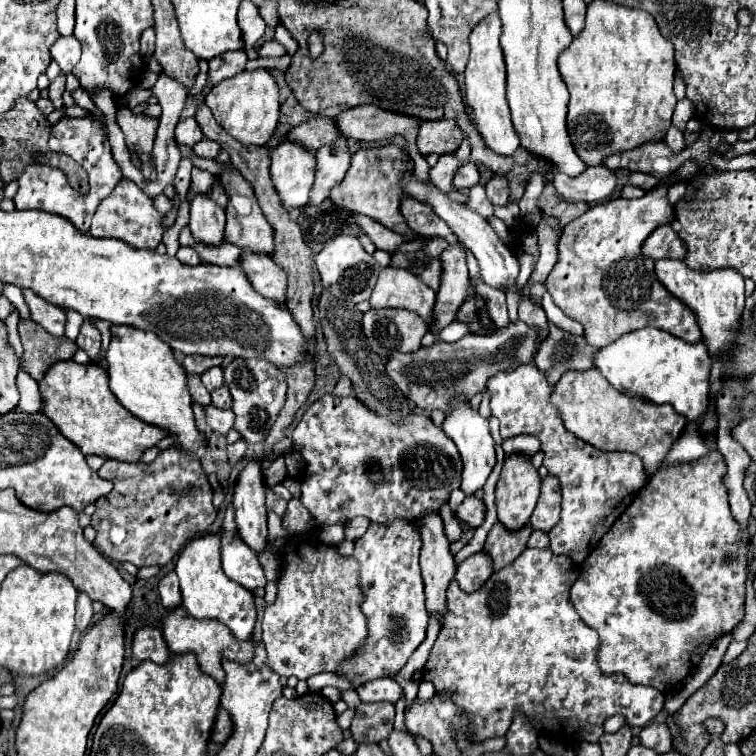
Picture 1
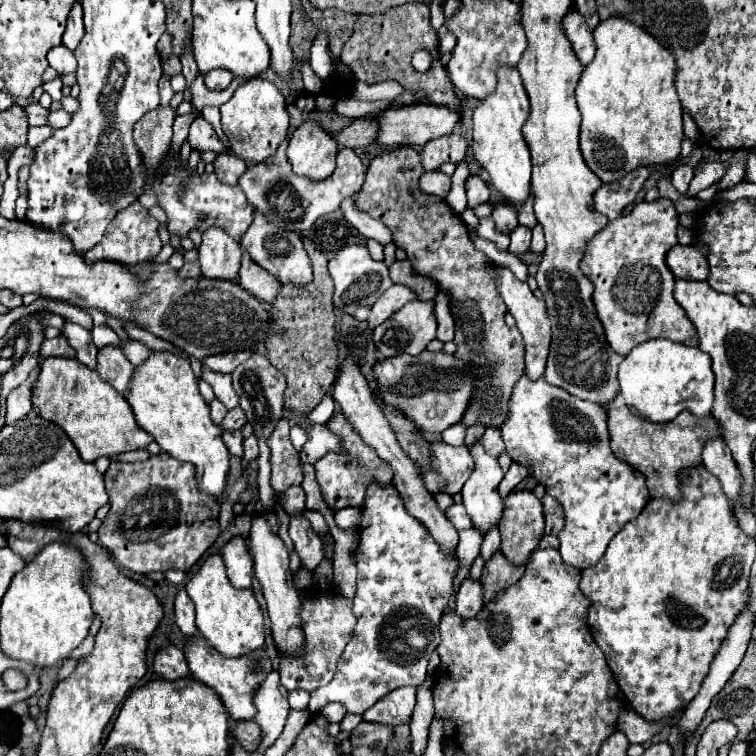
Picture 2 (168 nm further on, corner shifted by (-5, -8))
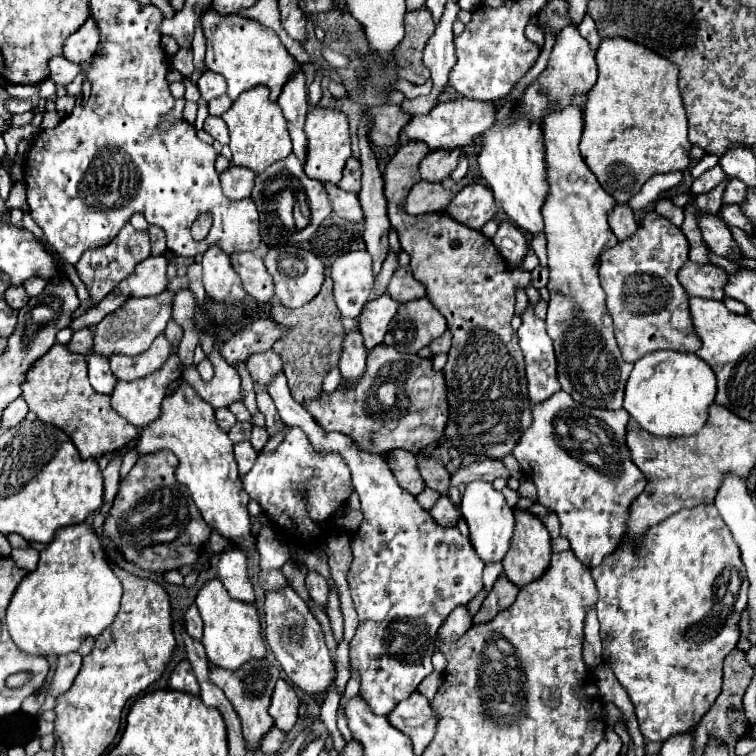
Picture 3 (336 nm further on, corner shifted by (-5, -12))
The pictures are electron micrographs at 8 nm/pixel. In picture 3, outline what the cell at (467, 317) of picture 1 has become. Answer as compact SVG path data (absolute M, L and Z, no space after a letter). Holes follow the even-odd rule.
M410 140L402 144L396 152L396 156L390 160L390 164L384 170L384 188L386 188L386 200L388 200L388 216L392 226L398 230L400 246L404 252L410 254L410 268L418 282L426 286L426 294L430 302L444 314L448 320L448 330L452 332L452 348L448 352L448 362L444 366L444 378L446 378L446 392L448 392L448 424L444 430L446 440L450 446L454 446L458 452L474 454L478 460L492 458L502 460L508 454L512 454L512 448L518 444L524 428L532 424L532 412L530 412L530 398L528 398L528 384L526 384L526 372L524 372L524 356L518 346L518 336L510 326L510 320L514 316L514 298L518 288L528 288L532 284L532 276L524 268L512 270L504 256L496 252L490 238L486 238L482 232L472 230L454 218L450 218L446 212L432 212L432 214L420 214L410 216L400 206L410 192L410 188L420 180L418 164L420 160L430 152L426 144L420 144L418 140Z

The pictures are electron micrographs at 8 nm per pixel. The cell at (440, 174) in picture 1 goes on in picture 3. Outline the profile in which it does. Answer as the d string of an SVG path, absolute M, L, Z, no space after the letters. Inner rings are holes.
M416 182L404 200L404 210L412 216L426 214L426 212L444 212L450 200L454 198L452 190L444 184L434 182Z

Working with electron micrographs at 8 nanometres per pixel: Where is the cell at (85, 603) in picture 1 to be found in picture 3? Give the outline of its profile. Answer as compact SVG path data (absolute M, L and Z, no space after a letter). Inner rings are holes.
M72 652L72 654L64 654L58 658L58 666L56 666L56 672L54 672L54 678L50 682L50 694L54 698L62 696L74 682L78 670L80 670L80 664L82 664L82 656L78 652Z

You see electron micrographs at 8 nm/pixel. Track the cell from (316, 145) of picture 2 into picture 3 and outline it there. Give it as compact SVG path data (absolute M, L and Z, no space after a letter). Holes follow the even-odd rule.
M316 106L308 112L304 132L308 136L308 158L304 164L304 172L320 182L334 182L338 184L342 178L342 170L346 160L350 158L350 126L348 116L336 108L322 108Z

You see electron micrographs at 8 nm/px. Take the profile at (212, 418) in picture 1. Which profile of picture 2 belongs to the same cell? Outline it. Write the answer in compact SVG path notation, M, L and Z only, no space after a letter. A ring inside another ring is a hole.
M224 430L222 440L224 440L224 444L228 446L228 450L230 450L234 456L242 456L242 434L240 434L240 430L234 430L234 432Z

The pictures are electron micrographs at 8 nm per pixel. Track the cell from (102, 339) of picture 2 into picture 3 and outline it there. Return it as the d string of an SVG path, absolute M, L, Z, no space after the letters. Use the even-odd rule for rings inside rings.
M160 334L154 344L138 354L138 356L110 356L110 368L112 368L112 374L118 378L118 380L138 380L138 378L144 378L144 376L150 376L152 372L160 370L162 364L172 356L176 354L176 348L166 340L164 334Z

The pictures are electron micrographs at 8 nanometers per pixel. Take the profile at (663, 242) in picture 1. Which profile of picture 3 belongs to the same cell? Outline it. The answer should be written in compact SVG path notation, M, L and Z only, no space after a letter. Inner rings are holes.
M686 262L686 266L678 272L678 280L690 296L724 300L724 286L728 282L728 274L714 264L698 266L694 262Z

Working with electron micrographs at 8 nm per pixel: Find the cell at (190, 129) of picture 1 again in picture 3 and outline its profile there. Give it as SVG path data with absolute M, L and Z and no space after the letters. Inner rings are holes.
M208 116L206 124L204 124L204 130L214 140L218 140L220 144L228 144L228 126L226 126L226 122L220 116Z

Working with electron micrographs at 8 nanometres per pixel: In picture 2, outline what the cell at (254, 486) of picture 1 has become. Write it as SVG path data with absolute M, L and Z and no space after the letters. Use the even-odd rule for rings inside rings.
M254 514L252 526L250 526L250 534L248 534L248 542L250 542L250 552L254 556L256 578L262 584L264 598L266 598L266 604L268 604L268 614L270 614L270 620L272 620L274 642L282 650L294 654L296 648L300 648L300 644L302 644L300 618L298 618L300 592L292 584L292 572L288 568L288 550L286 550L282 538L272 532L272 528L270 528L270 524L268 524L264 514Z

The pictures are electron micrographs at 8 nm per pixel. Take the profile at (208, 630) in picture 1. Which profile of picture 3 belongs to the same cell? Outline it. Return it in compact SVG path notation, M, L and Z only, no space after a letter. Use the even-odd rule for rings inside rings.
M250 660L248 664L244 664L244 668L238 670L224 670L224 668L212 668L210 670L210 680L224 690L226 698L232 702L236 714L242 720L242 732L244 732L244 740L246 740L246 748L248 750L258 750L260 748L260 740L264 738L264 732L270 732L270 728L274 726L272 716L268 714L270 708L270 698L274 692L274 684L278 680L278 668L264 660Z

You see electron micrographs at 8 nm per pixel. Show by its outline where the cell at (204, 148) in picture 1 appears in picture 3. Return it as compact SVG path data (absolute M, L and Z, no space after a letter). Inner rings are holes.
M232 164L226 172L220 174L224 196L230 200L250 198L250 192L254 188L254 178L256 178L256 174L252 170Z

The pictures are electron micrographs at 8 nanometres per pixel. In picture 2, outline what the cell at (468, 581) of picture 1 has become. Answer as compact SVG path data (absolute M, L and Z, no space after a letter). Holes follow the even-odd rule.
M466 578L458 590L458 598L456 598L456 612L462 618L472 618L476 616L484 606L484 598L482 598L482 584L480 580L472 580Z

